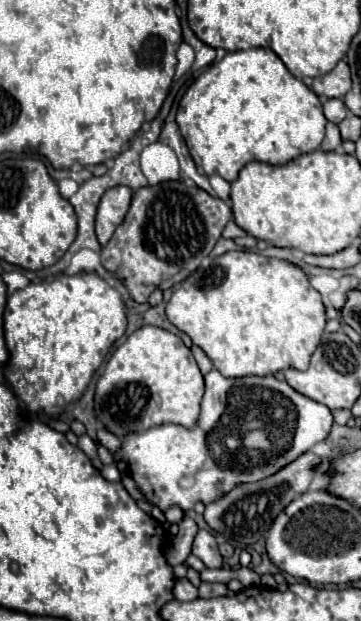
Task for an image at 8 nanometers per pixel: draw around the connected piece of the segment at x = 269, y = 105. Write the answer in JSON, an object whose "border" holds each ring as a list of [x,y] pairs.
{"border":[[[248,48],[228,52],[220,62],[214,62],[196,78],[180,100],[176,122],[196,166],[200,166],[208,176],[216,172],[224,180],[234,182],[238,172],[252,160],[276,166],[316,150],[322,144],[328,120],[322,114],[318,96],[302,80],[288,72],[284,62],[272,50]]]}

